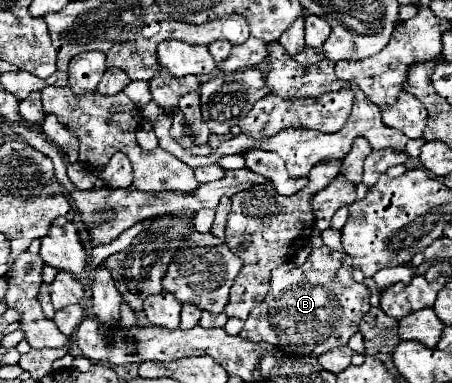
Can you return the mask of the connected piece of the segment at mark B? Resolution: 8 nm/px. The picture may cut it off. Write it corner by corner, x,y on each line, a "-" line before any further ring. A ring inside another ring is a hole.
314,229
309,238
311,253
303,265
283,263
271,271
271,287
267,297
263,299
263,305
257,305
251,309
243,331
239,333
245,339
251,339
255,343
271,343
279,349
285,349
289,355
311,355
319,357
321,353
327,353
335,347
347,345
351,335
357,331
359,321
369,311
369,289
365,285
359,285
353,277
353,263
347,253
339,253
325,246
321,239
321,232

